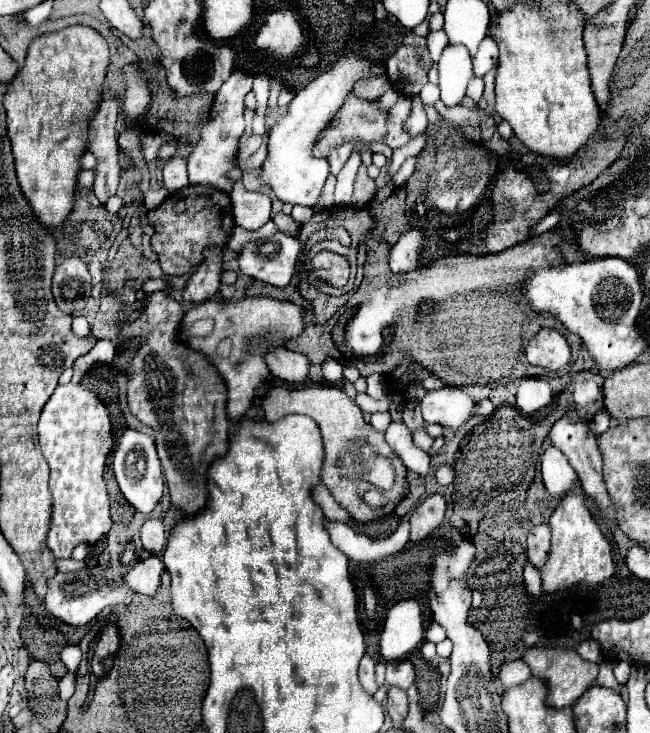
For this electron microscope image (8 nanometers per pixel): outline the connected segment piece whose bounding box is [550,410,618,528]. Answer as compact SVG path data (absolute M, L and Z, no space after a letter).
M570 410L564 418L560 418L552 430L550 430L550 440L552 444L570 460L572 468L576 468L576 474L580 476L580 482L582 482L582 490L588 498L592 498L596 502L596 506L606 514L606 518L618 528L618 518L616 518L616 504L612 502L612 498L608 498L608 492L606 492L606 486L604 486L604 480L602 480L602 456L600 456L600 450L598 450L598 444L596 444L596 436L590 432L588 424L584 424L580 420L580 416Z

